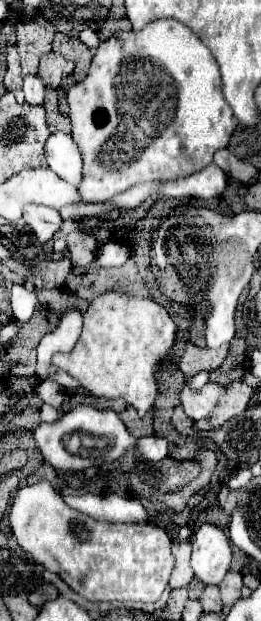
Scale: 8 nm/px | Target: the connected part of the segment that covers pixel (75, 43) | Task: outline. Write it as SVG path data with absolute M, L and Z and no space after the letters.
M56 33L52 43L54 52L59 52L75 62L73 76L77 82L87 76L93 55L89 48L77 37L68 37L62 33Z

